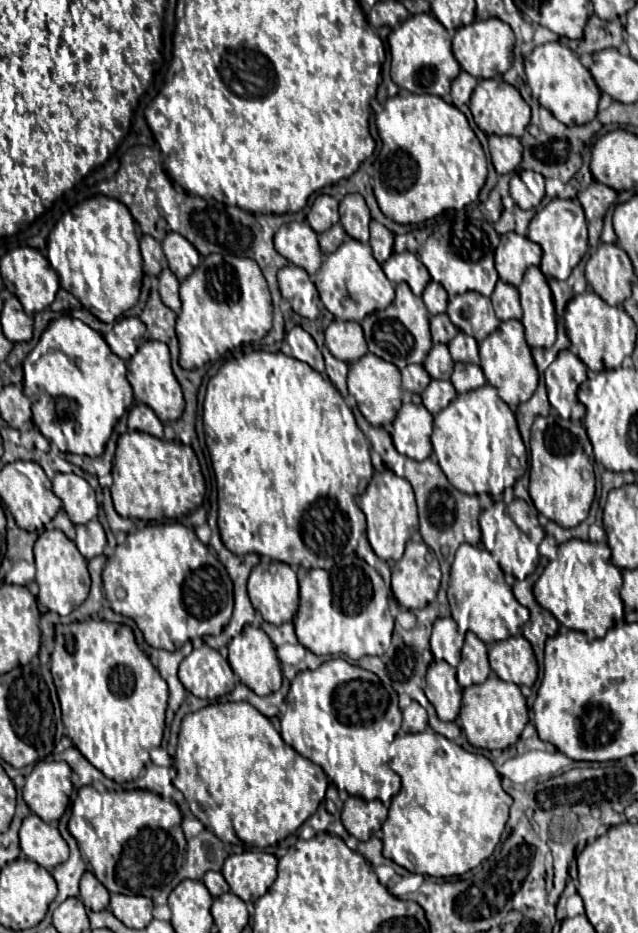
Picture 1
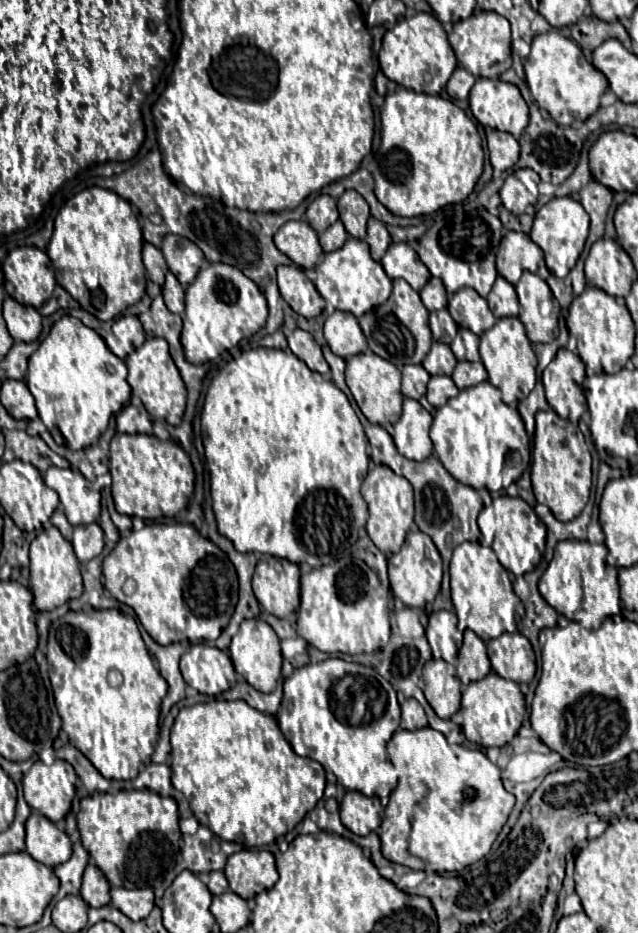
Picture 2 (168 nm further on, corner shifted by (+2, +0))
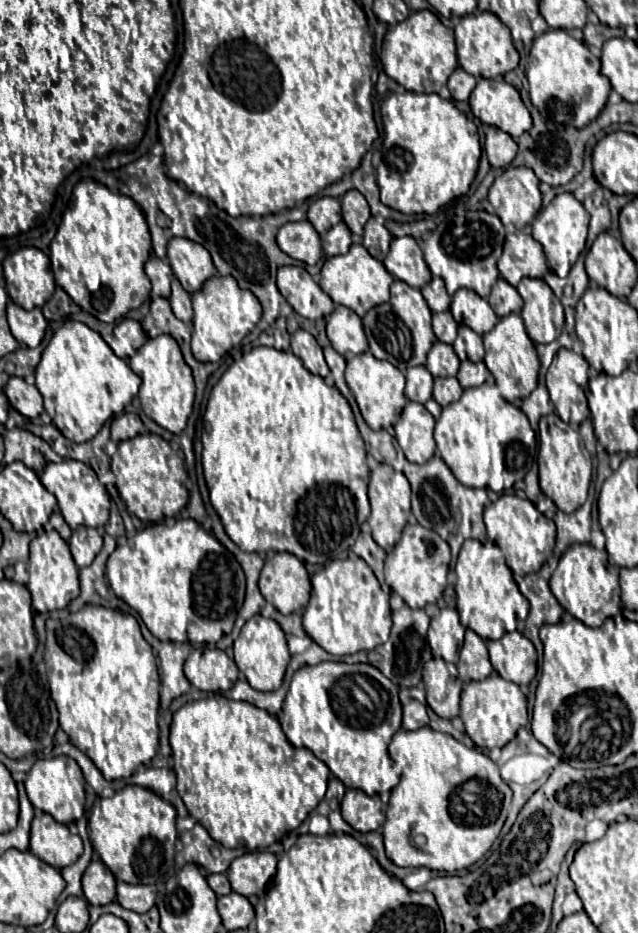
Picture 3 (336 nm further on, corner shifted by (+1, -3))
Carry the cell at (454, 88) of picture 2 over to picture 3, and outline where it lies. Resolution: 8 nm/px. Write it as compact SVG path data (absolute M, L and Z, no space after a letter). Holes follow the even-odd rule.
M456 68L452 72L452 76L448 78L448 88L450 88L450 94L454 100L468 100L474 86L476 86L476 78L470 76L468 72L464 72L462 68Z

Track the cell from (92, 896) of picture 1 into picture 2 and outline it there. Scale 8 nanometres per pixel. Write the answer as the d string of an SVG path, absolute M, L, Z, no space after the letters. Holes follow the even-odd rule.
M89 863L85 869L85 877L83 877L83 885L81 885L81 897L91 907L103 907L103 905L109 905L109 901L111 901L109 881L95 863Z

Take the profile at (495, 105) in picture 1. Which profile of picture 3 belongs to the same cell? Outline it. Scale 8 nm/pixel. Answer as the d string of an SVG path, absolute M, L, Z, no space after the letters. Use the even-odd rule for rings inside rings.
M480 78L470 94L472 114L488 124L508 132L512 138L522 136L532 128L532 118L518 90L504 80Z

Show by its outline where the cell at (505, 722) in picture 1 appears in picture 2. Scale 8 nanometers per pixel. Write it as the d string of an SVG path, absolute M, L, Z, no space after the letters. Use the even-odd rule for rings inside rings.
M489 673L487 677L479 679L479 681L473 681L473 683L469 683L463 689L461 708L452 717L452 720L462 728L465 737L469 741L473 741L473 743L477 743L481 747L503 747L503 745L507 745L515 737L515 733L521 727L523 717L525 717L525 697L519 691L519 685L515 681L509 681L509 679L499 677L497 673Z

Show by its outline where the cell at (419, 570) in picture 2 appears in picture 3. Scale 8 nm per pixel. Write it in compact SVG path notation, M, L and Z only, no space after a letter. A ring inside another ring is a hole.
M410 524L404 528L400 542L386 556L386 584L402 596L402 600L410 608L424 608L426 604L434 604L444 588L446 588L448 564L444 564L438 556L428 552L424 544L424 528L418 524Z

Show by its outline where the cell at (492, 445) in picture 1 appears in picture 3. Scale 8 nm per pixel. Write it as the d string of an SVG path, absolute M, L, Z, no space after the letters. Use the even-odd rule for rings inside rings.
M492 384L468 388L458 402L448 404L442 410L442 416L436 420L434 440L442 460L446 460L448 468L454 472L454 476L458 476L458 480L462 480L462 484L470 488L490 488L498 494L506 494L506 490L510 490L516 480L522 480L536 458L536 434L530 428L526 414L506 402Z

